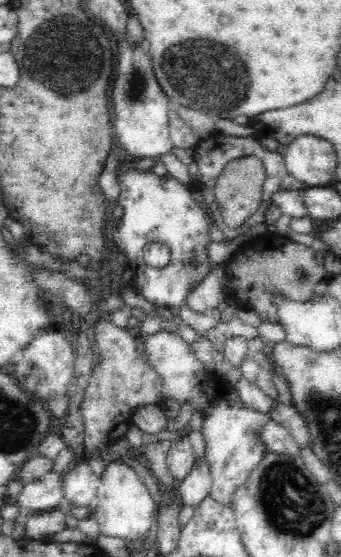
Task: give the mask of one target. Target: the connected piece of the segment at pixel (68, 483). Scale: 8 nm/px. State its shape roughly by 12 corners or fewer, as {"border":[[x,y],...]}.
{"border":[[87,461],[63,474],[63,497],[95,504],[101,477]]}

